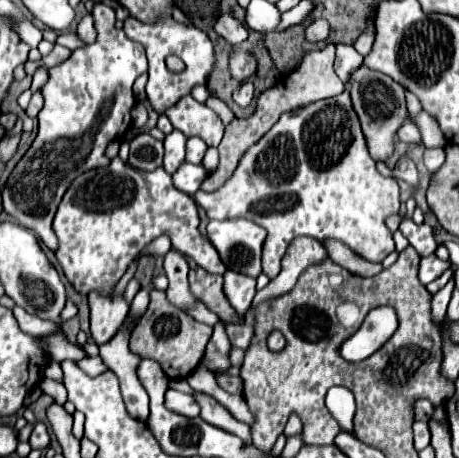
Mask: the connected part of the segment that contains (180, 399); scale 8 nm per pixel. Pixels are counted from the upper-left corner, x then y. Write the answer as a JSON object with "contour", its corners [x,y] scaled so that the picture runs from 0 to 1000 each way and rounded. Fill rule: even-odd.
{"contour":[[[364,849],[359,884],[364,884],[364,893],[373,893],[390,906],[403,906],[403,910],[429,910],[438,902],[434,880],[425,880],[425,871],[416,862],[381,854],[381,849]]]}

